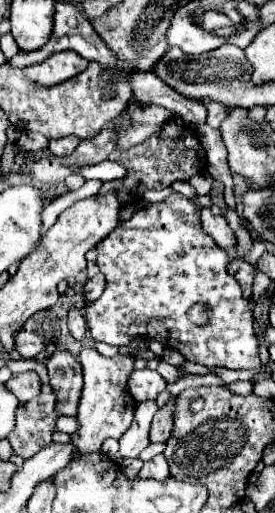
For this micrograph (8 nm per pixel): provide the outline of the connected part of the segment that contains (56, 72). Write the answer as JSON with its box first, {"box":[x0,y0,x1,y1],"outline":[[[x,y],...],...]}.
{"box":[23,51,89,87],"outline":[[[57,51],[43,63],[25,67],[23,73],[27,79],[31,79],[37,85],[53,87],[53,85],[59,85],[59,83],[79,75],[81,71],[87,69],[87,65],[89,65],[89,61],[73,51]]]}

